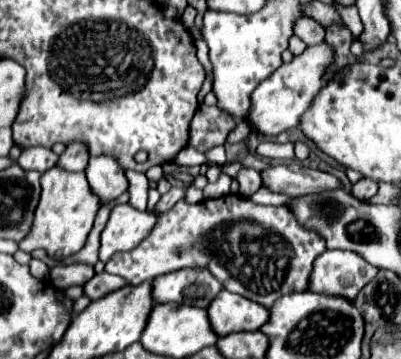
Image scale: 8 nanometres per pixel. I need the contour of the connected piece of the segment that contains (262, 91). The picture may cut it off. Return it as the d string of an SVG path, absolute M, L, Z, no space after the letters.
M324 42L316 46L308 46L300 56L292 62L282 64L270 78L258 84L252 92L252 106L246 114L250 128L262 136L278 136L290 128L296 128L300 116L310 108L314 96L322 88L322 76L332 62L332 48Z

